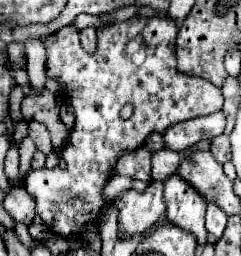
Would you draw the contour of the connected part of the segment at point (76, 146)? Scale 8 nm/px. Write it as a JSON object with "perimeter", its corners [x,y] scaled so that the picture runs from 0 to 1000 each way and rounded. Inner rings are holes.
{"perimeter":[[[647,63],[481,86],[407,117],[407,188],[382,219],[340,195],[307,102],[249,109],[216,141],[174,148],[191,180],[191,305],[249,320],[266,344],[257,367],[315,453],[307,508],[257,586],[274,656],[232,672],[133,664],[124,688],[100,695],[100,734],[149,781],[149,836],[174,844],[183,875],[224,914],[332,930],[332,914],[357,906],[357,875],[407,867],[423,820],[448,805],[490,820],[498,938],[614,922],[680,852],[689,805],[672,711],[631,707],[598,758],[523,742],[456,781],[423,766],[423,742],[481,680],[481,633],[598,563],[631,516],[680,523],[697,492],[921,430],[929,383],[913,344],[863,313],[788,320],[772,289],[730,273],[730,133],[739,109],[705,70]],[[531,398],[556,406],[556,445],[531,469],[506,469],[498,430]]]}

